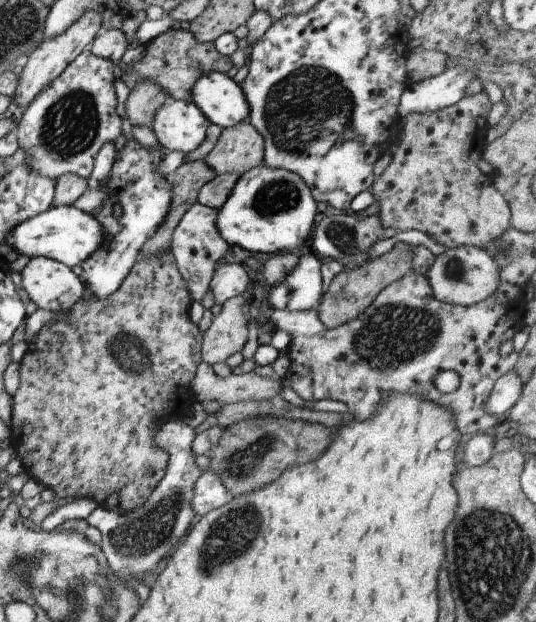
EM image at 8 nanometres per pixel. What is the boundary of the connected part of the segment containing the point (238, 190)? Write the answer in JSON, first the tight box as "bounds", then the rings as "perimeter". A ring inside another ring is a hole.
{"bounds":[217,164,320,254],"perimeter":[[[261,164],[240,175],[229,198],[218,210],[217,232],[225,242],[253,254],[294,253],[313,232],[320,217],[317,204],[299,174]]]}

